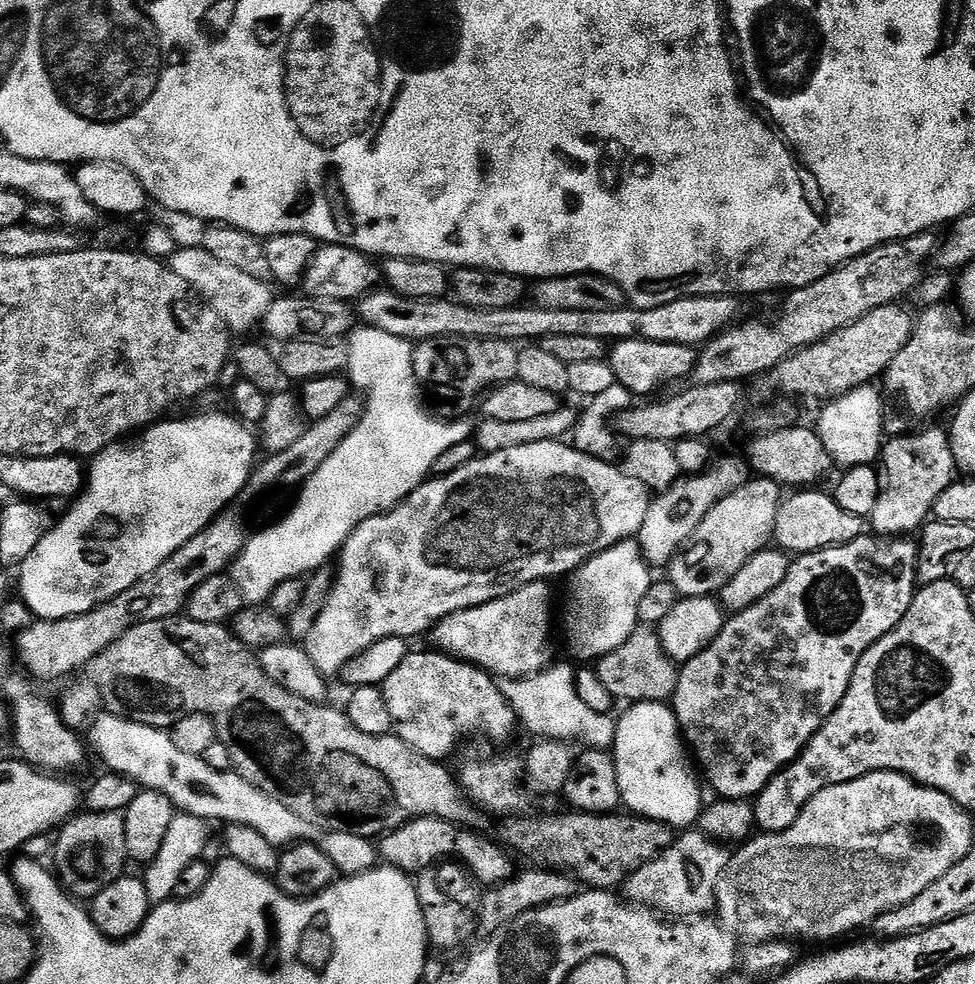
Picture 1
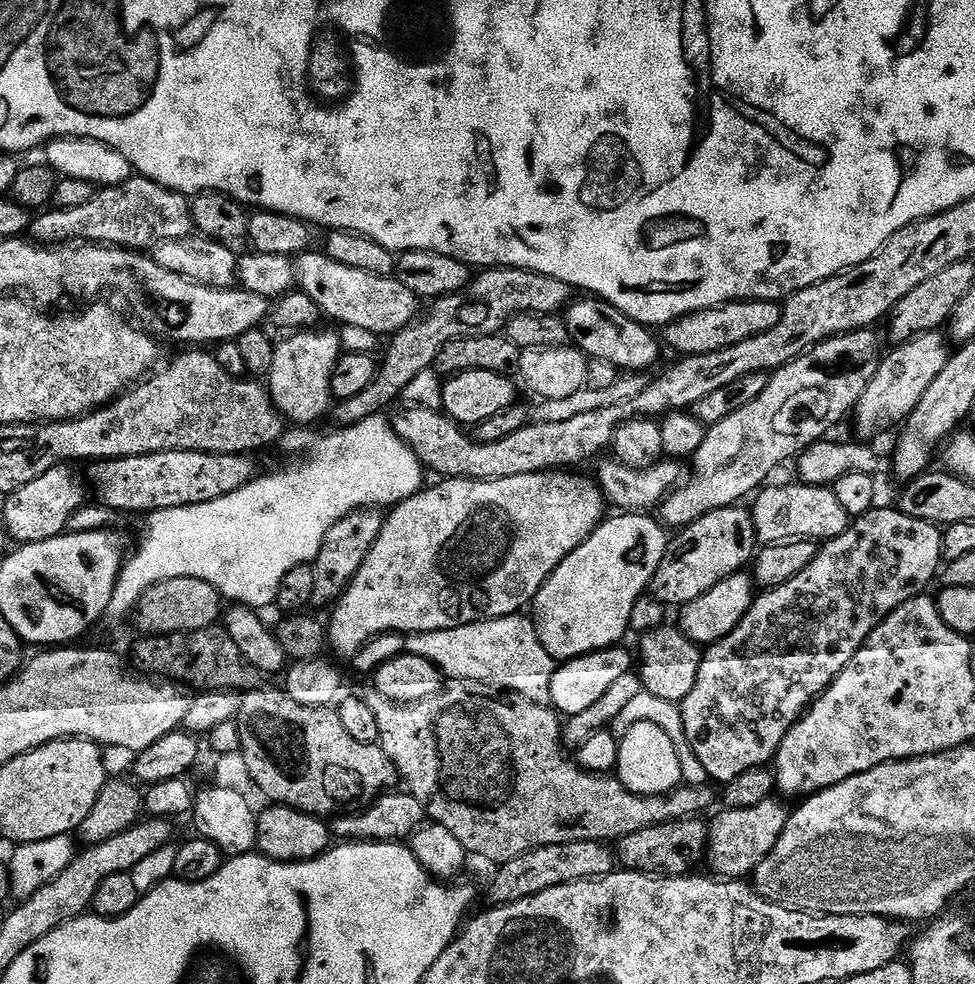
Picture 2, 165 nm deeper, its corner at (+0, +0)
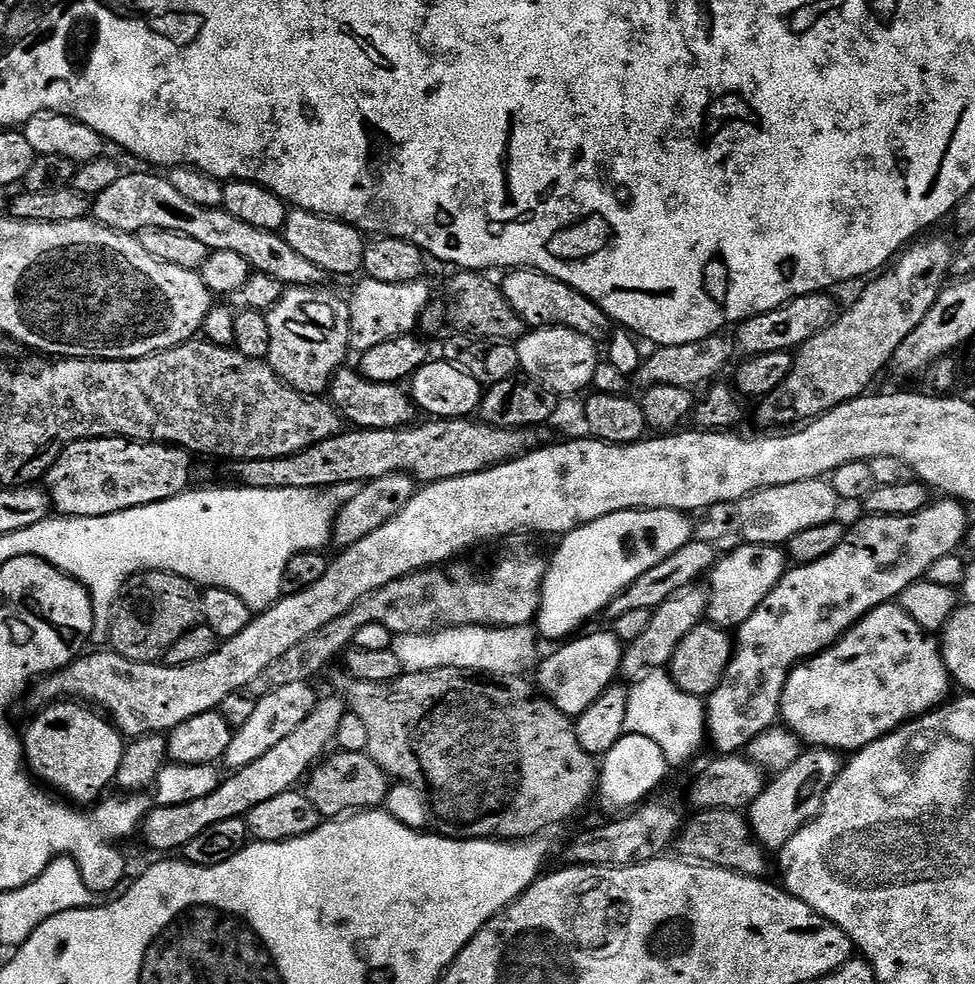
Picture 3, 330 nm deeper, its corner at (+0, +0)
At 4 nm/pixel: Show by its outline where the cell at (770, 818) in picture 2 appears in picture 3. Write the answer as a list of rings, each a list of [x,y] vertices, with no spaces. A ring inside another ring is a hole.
[[[808,748],[800,755],[798,762],[790,766],[790,770],[769,779],[762,794],[758,794],[758,798],[746,812],[758,843],[769,853],[779,853],[786,842],[790,842],[790,838],[798,834],[798,830],[805,828],[819,814],[830,786],[834,786],[834,782],[840,777],[841,767],[841,753],[832,752],[829,748]]]

